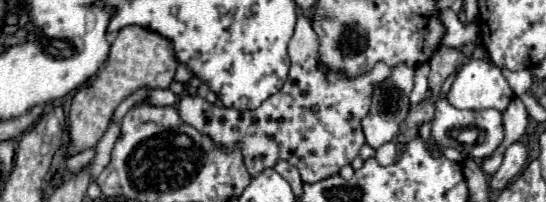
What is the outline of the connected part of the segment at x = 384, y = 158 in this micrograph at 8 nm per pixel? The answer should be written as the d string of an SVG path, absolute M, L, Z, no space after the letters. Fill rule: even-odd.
M388 142L384 146L380 146L376 150L376 160L380 166L388 166L388 164L394 164L396 162L396 156L398 156L398 146L394 142Z

